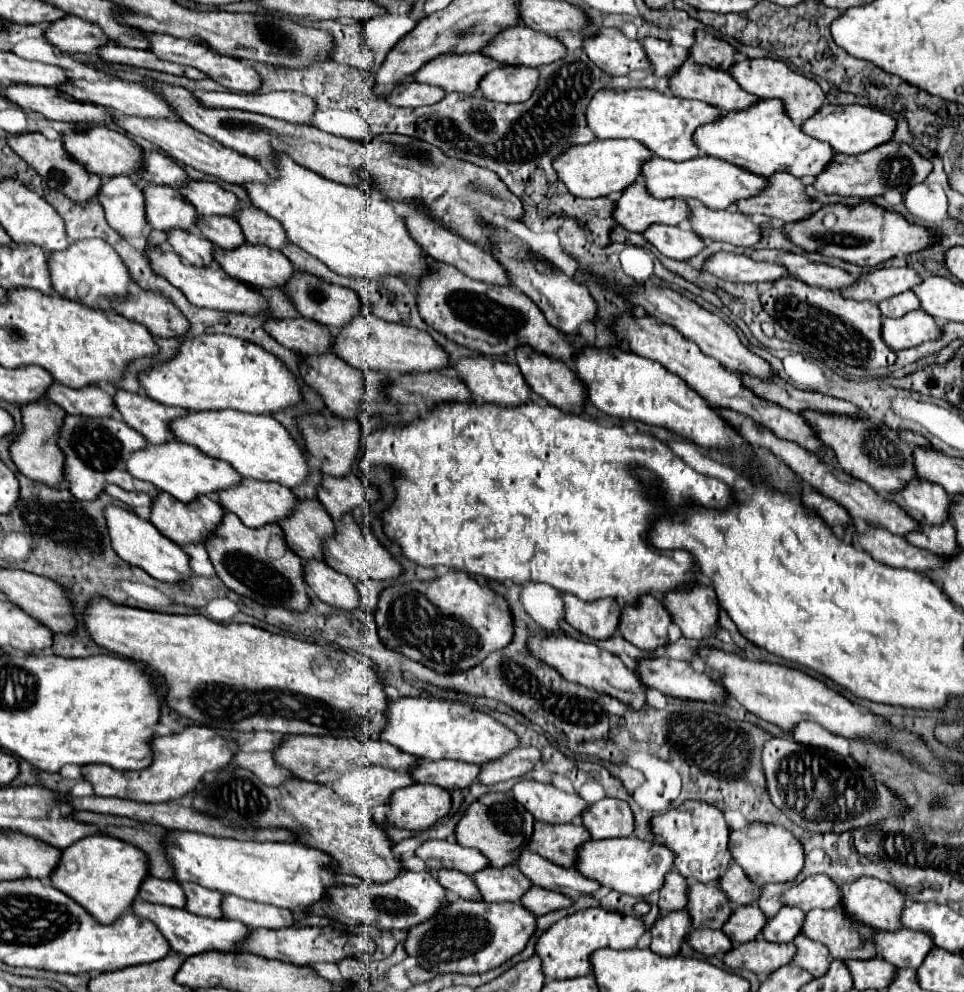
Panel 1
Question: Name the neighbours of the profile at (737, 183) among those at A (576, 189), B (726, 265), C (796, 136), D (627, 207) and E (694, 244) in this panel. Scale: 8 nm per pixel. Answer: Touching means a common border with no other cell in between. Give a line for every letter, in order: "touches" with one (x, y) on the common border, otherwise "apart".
A: touches (643, 163)
B: apart
C: touches (734, 165)
D: touches (653, 195)
E: apart

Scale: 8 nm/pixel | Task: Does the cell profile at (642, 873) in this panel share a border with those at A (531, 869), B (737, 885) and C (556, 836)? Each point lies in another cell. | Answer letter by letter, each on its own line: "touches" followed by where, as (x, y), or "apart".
A: touches (586, 877)
B: apart
C: touches (576, 848)

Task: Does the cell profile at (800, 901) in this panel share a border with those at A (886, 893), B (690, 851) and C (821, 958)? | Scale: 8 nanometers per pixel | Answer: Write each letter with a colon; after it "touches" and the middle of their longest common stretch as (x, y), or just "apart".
A: touches (840, 896)
B: apart
C: apart

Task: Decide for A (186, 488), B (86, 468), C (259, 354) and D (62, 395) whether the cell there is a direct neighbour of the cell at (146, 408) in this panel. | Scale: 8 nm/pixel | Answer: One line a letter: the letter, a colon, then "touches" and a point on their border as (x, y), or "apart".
A: touches (162, 443)
B: touches (133, 428)
C: touches (164, 403)
D: touches (115, 407)

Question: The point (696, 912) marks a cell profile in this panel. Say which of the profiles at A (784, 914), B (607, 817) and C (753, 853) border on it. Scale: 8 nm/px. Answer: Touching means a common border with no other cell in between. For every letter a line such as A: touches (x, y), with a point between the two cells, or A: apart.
A: apart
B: apart
C: apart

